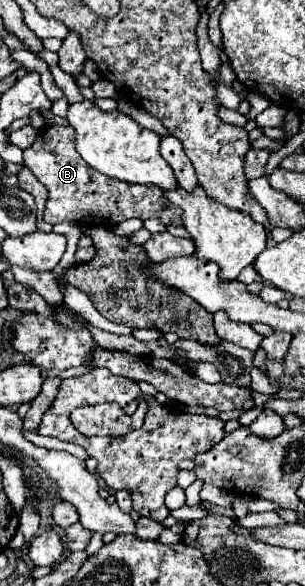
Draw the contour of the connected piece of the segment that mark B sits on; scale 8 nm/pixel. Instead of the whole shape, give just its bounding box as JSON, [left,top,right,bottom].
[24,125,182,227]

